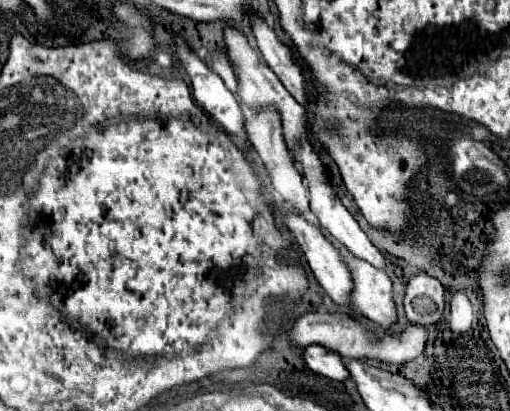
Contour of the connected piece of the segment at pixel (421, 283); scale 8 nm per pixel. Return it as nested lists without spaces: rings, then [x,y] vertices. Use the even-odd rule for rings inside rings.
[[[420,273],[410,279],[404,297],[404,313],[412,323],[436,325],[444,317],[444,287],[436,277]]]

